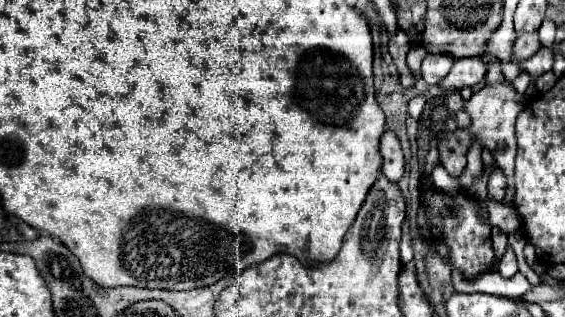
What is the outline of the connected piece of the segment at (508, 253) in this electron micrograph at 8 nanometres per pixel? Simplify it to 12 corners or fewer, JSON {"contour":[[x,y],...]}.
{"contour":[[505,249],[499,259],[497,273],[501,277],[513,277],[517,269],[515,253]]}

